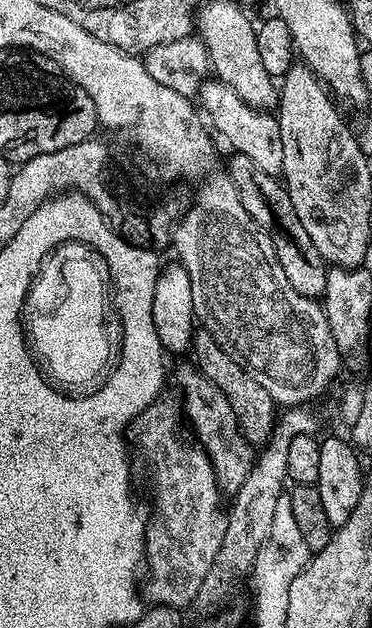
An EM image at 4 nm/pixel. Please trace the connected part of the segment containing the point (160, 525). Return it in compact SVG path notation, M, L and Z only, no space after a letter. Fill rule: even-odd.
M159 396L156 401L147 409L142 410L138 414L137 418L134 419L129 431L128 438L132 443L133 449L136 451L138 449L138 454L142 457L142 462L146 465L146 470L150 473L150 494L154 497L154 506L152 502L152 513L149 515L146 524L146 557L152 558L152 566L154 566L154 580L158 582L164 582L164 594L162 596L162 605L176 607L178 609L184 610L193 605L195 599L198 598L200 592L200 587L204 584L204 576L208 575L209 569L212 566L212 562L216 557L216 552L220 551L220 544L223 543L227 511L224 509L224 504L222 508L222 498L224 499L223 491L218 485L218 477L214 475L214 465L210 462L209 456L206 454L205 450L201 446L195 444L193 441L190 442L186 439L186 434L182 431L182 426L184 427L184 411L180 405L179 399L166 398L167 396Z

